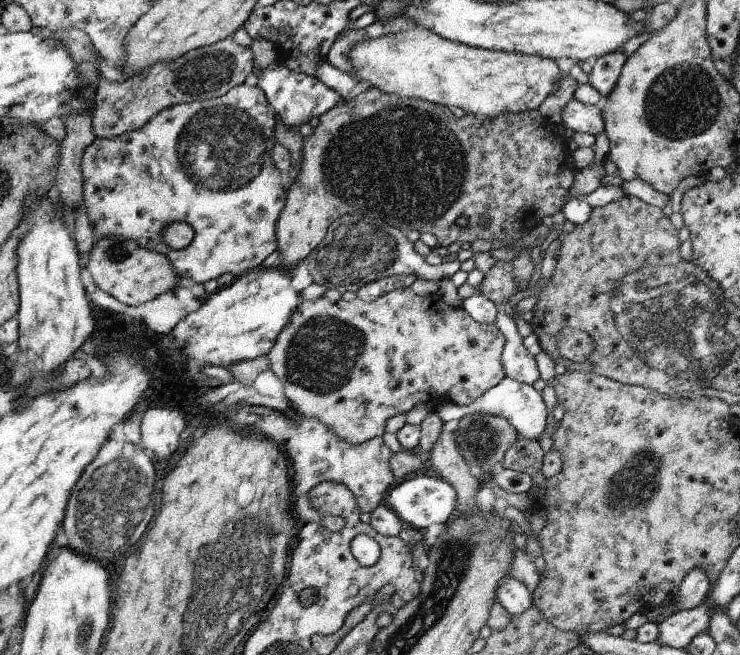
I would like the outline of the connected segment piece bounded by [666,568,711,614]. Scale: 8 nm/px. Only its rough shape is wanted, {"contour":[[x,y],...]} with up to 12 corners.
{"contour":[[700,568],[686,574],[674,610],[700,606],[711,590],[708,574]]}

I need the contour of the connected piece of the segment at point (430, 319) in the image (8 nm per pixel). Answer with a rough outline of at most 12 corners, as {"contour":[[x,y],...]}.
{"contour":[[439,293],[303,301],[266,355],[342,440],[504,377]]}

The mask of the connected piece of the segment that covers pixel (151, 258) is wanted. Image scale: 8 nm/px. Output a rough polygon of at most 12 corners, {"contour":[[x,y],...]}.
{"contour":[[97,238],[90,282],[138,307],[179,280],[163,253]]}

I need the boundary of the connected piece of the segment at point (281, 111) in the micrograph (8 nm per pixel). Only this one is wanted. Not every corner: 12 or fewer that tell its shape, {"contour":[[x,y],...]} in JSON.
{"contour":[[275,63],[258,87],[287,127],[346,100],[315,76]]}

